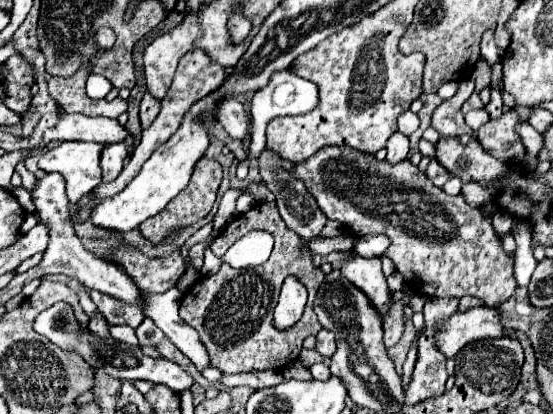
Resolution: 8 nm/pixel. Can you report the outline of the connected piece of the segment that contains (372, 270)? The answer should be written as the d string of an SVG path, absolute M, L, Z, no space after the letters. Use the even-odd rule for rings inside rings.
M356 256L352 260L342 262L340 270L352 284L356 284L356 288L364 292L364 296L370 300L370 306L380 316L386 316L392 304L392 292L386 284L386 276L382 274L380 258L366 260L362 256Z

